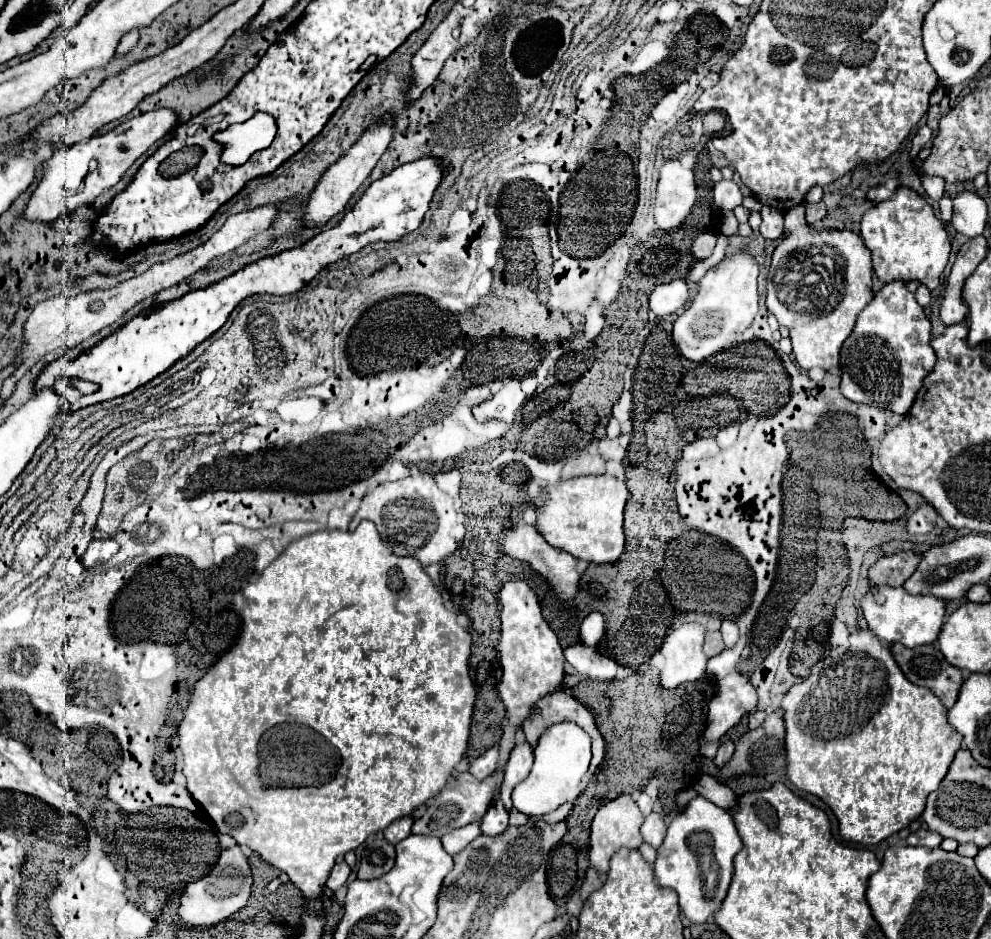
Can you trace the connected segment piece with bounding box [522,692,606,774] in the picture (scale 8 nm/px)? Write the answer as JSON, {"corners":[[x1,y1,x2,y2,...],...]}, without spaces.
{"corners":[[560,692,560,694,550,694,550,696,542,698,538,702,538,710,524,722,522,730,524,730,528,744,534,748,540,734,546,732,548,726,554,726,554,724,560,724,566,720,576,722,590,734,592,746,594,746,594,762,590,764,590,774,594,774,606,756,606,742,594,722,592,712,586,706,582,706,572,694]]}

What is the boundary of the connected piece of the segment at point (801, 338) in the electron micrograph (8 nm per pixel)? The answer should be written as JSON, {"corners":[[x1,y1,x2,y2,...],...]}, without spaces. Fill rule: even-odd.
{"corners":[[798,204,784,214,784,236,780,238,768,272,768,296,766,306,778,318,778,322,790,328,792,352,800,368,836,368,840,360,840,348,854,330,858,314,866,308,866,302,874,298,872,292,872,254,864,240,850,230,816,230,806,220,806,204]]}

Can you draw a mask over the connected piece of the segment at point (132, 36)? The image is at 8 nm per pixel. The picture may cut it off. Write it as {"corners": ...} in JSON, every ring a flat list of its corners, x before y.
{"corners":[[132,30,132,32,128,32,122,40,120,40,120,44,118,44,118,50,116,50,116,54,120,54,120,56,126,56,134,46,136,46,136,42,138,42,138,30]]}

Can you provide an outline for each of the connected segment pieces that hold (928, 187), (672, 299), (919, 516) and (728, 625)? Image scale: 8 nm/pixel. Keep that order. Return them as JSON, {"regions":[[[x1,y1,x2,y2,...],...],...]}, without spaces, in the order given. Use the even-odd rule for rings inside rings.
{"regions":[[[922,176,922,184,924,184,924,190,926,194,932,198,932,200,942,200,944,196,944,178,938,178,938,176]],[[672,280,668,284,660,284,650,294,650,310,656,316,674,314,684,308,688,302,688,286,684,280]],[[924,504,908,518,908,532,926,534,934,528,934,524,936,524,936,510,932,506]],[[724,620,720,632,722,632,722,638,724,638,726,648,732,648,732,646,738,642,738,626,736,626,736,622]]]}

